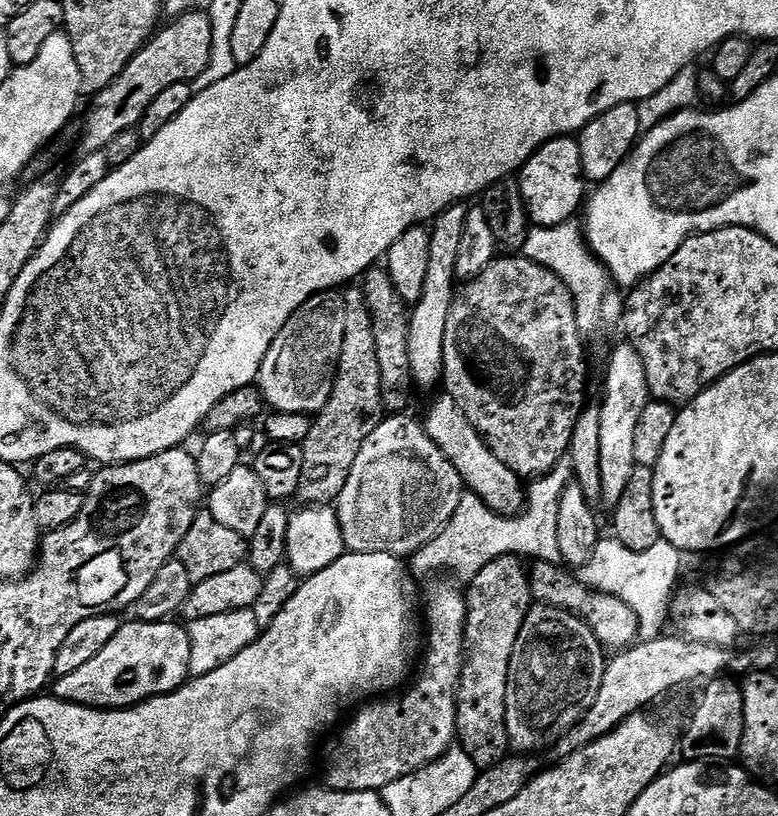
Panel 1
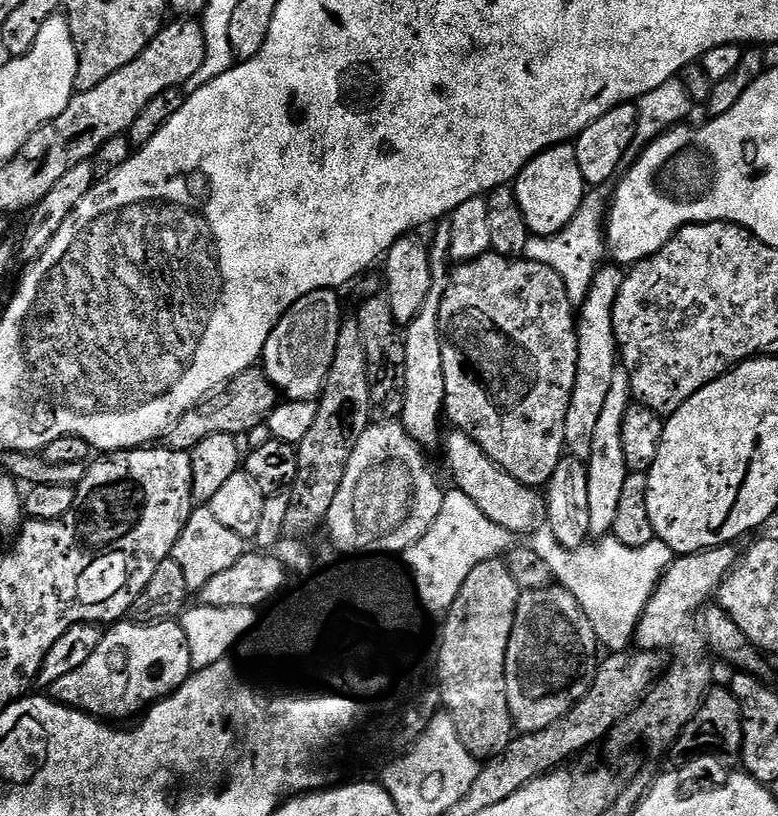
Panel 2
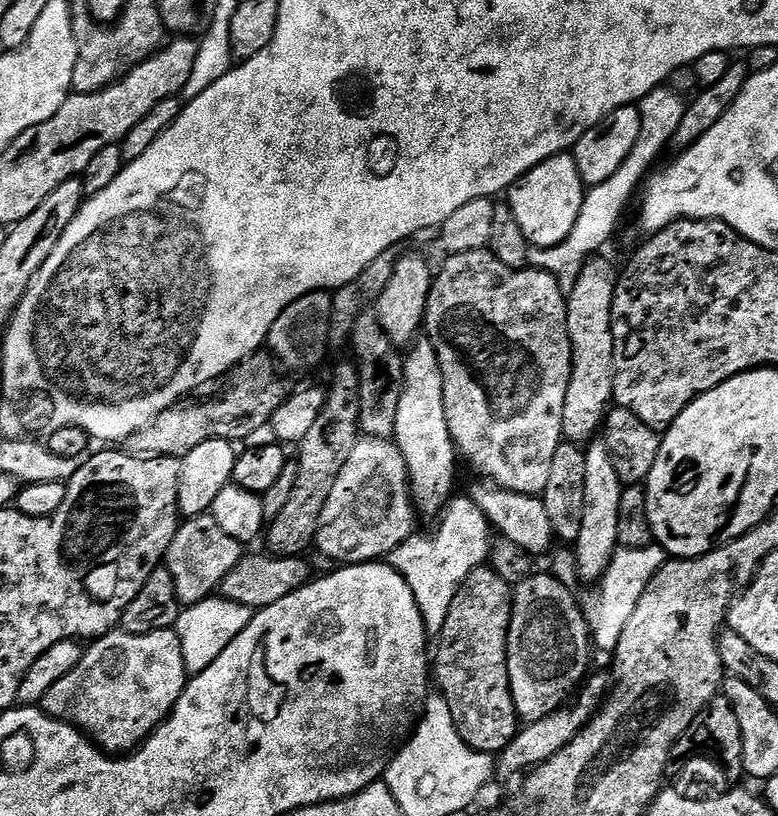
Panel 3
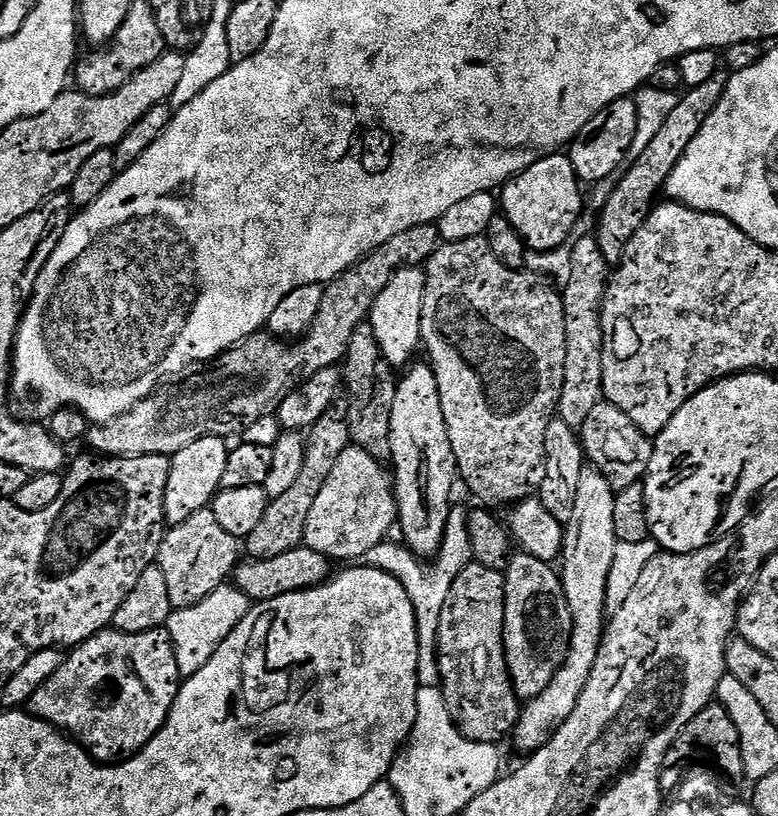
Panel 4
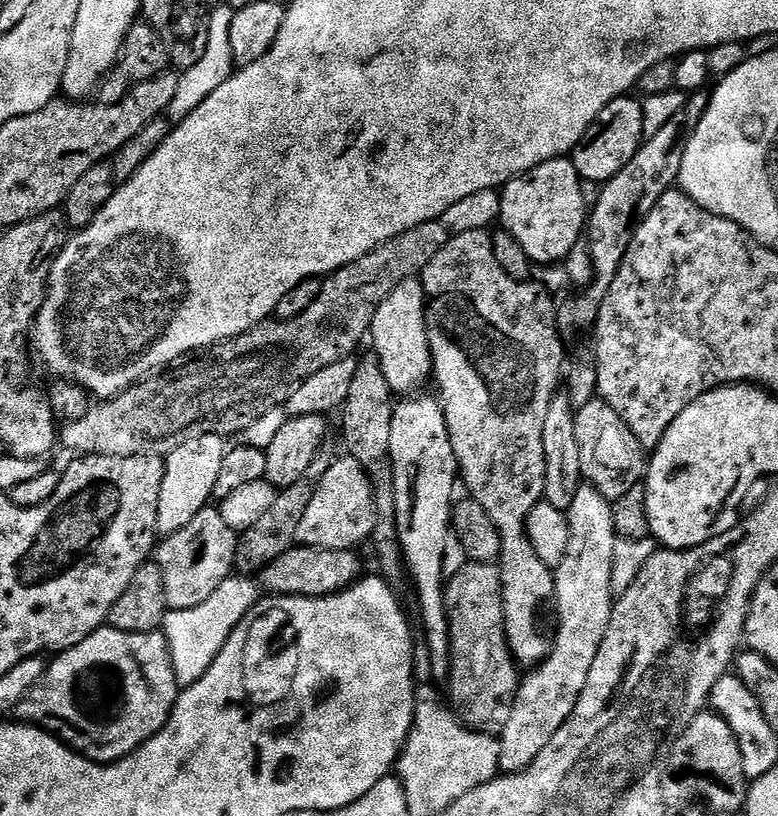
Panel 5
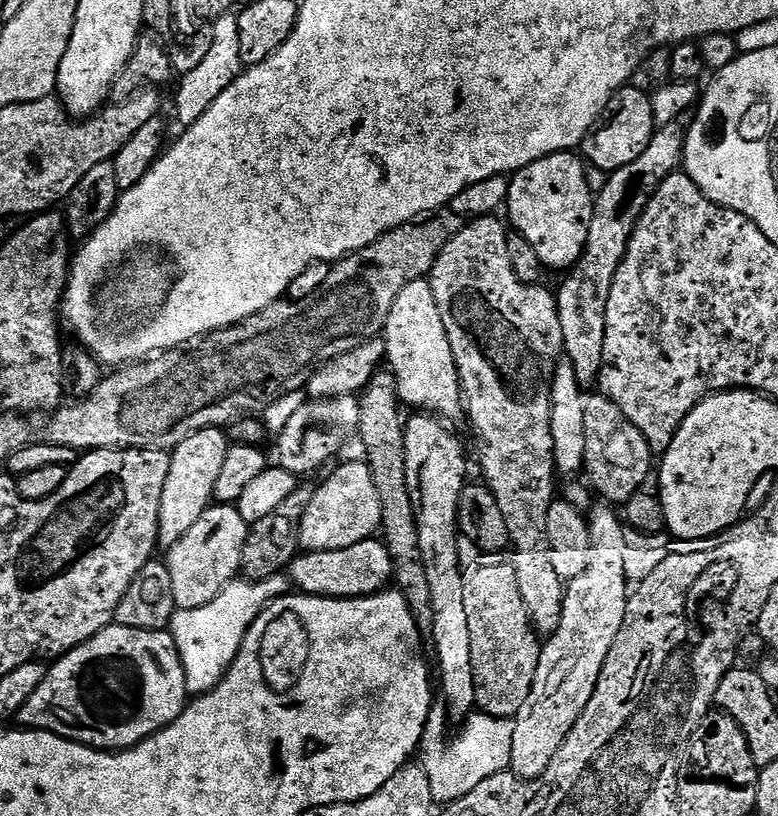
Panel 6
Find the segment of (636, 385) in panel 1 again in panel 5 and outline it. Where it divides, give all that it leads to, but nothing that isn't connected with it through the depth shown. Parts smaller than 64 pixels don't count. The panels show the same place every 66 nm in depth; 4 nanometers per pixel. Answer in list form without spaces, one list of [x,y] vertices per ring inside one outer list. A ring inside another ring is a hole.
[[[584,482],[574,493],[574,502],[566,513],[569,522],[569,546],[565,560],[554,569],[556,578],[556,594],[554,605],[560,611],[560,629],[554,632],[558,646],[552,646],[548,659],[539,665],[528,677],[519,681],[516,689],[516,701],[510,714],[510,722],[506,722],[499,733],[500,772],[511,774],[521,772],[528,767],[538,754],[550,742],[558,730],[570,718],[579,694],[590,674],[590,666],[594,666],[594,658],[598,658],[598,646],[602,646],[602,638],[606,638],[606,630],[610,626],[614,591],[612,586],[612,568],[615,566],[616,545],[618,537],[615,530],[613,505],[597,488]]]

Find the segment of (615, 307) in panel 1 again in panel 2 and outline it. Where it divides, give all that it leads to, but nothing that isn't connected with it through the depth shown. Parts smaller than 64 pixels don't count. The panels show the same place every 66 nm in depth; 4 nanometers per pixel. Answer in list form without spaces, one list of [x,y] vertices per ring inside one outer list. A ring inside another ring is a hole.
[[[586,198],[574,214],[574,218],[558,234],[553,236],[529,235],[523,259],[533,260],[542,266],[550,266],[566,286],[566,294],[574,306],[586,302],[595,274],[606,260],[606,217],[609,201]],[[605,256],[605,259],[604,259]]]

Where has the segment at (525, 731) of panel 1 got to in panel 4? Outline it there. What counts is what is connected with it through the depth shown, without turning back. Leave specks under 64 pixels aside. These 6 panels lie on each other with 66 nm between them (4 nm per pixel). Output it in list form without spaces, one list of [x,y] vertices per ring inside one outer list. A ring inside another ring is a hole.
[[[520,550],[511,557],[508,568],[504,573],[504,653],[506,654],[506,662],[508,663],[508,673],[512,676],[512,685],[516,691],[517,697],[521,701],[527,702],[533,700],[538,694],[542,694],[542,690],[546,690],[546,686],[550,686],[550,682],[554,678],[554,674],[560,669],[560,665],[564,662],[564,654],[566,651],[566,641],[572,635],[572,611],[568,605],[568,599],[564,593],[564,581],[559,571],[555,572],[552,564],[542,562],[538,558],[531,556],[529,552]]]

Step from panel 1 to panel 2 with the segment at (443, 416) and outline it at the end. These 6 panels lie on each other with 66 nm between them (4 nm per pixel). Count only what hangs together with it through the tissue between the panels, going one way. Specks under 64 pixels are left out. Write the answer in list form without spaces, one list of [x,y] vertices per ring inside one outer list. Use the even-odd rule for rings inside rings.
[[[459,430],[449,433],[442,448],[448,451],[448,468],[452,471],[452,480],[456,483],[453,485],[458,491],[466,494],[466,498],[470,498],[470,502],[474,502],[474,506],[478,506],[478,510],[482,510],[482,514],[486,514],[490,522],[498,522],[498,526],[506,531],[517,537],[526,532],[535,533],[546,520],[545,497],[537,489],[527,488],[522,482],[518,482],[518,478],[506,474],[506,470],[499,468],[485,454],[482,446],[478,446],[478,442],[474,442],[466,433]]]

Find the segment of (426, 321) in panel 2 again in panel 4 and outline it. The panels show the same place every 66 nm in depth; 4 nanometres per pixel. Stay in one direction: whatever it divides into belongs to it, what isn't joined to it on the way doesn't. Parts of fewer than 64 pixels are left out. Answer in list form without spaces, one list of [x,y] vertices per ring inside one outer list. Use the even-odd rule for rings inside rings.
[[[413,363],[403,373],[405,376],[399,377],[396,386],[394,410],[390,410],[390,468],[394,473],[398,528],[404,531],[403,543],[417,556],[432,558],[444,541],[444,531],[454,507],[452,487],[458,484],[458,473],[446,418],[442,414],[436,372],[431,363],[423,363]]]

